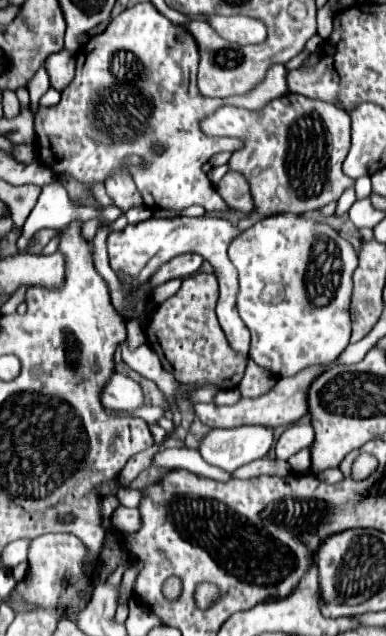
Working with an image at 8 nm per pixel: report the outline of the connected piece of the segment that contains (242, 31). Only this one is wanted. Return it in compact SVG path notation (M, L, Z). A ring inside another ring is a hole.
M207 16L209 24L229 42L261 44L267 40L267 26L249 16Z

